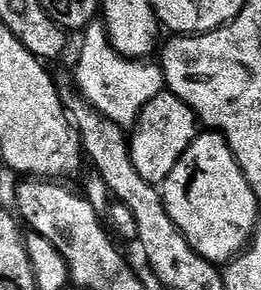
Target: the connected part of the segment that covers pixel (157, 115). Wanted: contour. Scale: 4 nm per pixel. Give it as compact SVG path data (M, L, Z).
M169 92L158 94L142 109L129 135L130 155L132 164L136 164L136 172L140 172L140 176L144 176L144 180L149 182L155 184L165 182L172 168L176 168L180 156L184 156L184 152L199 133L198 118L192 112L192 108L184 104L184 100Z

